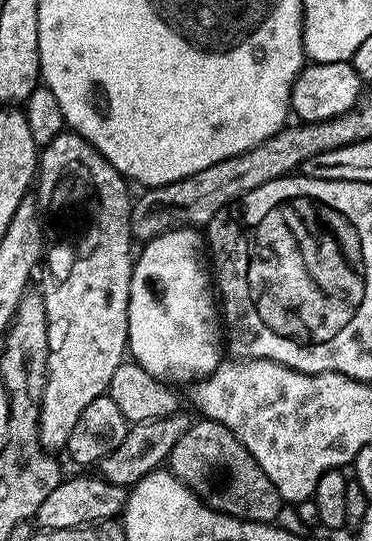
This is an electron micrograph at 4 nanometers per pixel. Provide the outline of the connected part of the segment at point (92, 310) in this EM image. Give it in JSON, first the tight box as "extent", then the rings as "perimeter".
{"extent":[34,133,134,452],"perimeter":[[[78,133],[59,134],[39,151],[38,181],[34,190],[43,203],[42,210],[47,221],[53,222],[50,226],[50,245],[46,250],[46,266],[48,262],[48,270],[56,283],[42,290],[48,317],[48,379],[42,396],[38,436],[42,440],[42,448],[53,452],[63,451],[67,447],[70,431],[78,416],[92,401],[107,395],[114,371],[126,358],[130,280],[134,261],[130,224],[134,198],[128,195],[128,189],[130,186],[124,175],[119,174]]]}

